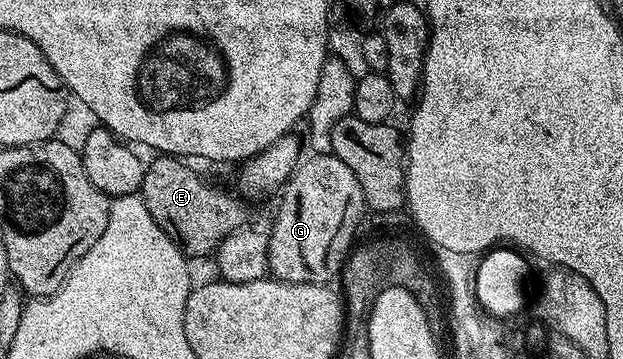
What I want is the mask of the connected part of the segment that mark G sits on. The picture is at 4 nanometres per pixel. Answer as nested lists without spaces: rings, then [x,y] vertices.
[[[311,153],[296,165],[291,178],[282,186],[279,196],[280,205],[277,206],[276,217],[272,220],[272,232],[267,233],[268,272],[275,279],[286,280],[291,284],[329,283],[339,270],[341,273],[354,244],[354,232],[362,212],[366,210],[362,186],[359,185],[354,170],[332,153]]]

